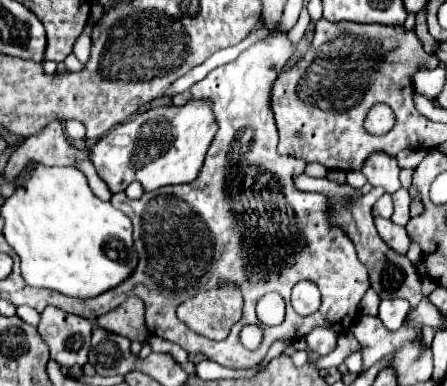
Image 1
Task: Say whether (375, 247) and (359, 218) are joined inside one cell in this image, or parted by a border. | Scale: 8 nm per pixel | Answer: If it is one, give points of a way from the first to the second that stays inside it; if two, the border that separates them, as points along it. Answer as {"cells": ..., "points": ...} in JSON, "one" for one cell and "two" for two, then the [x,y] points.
{"cells":"one","points":[[368,233]]}

